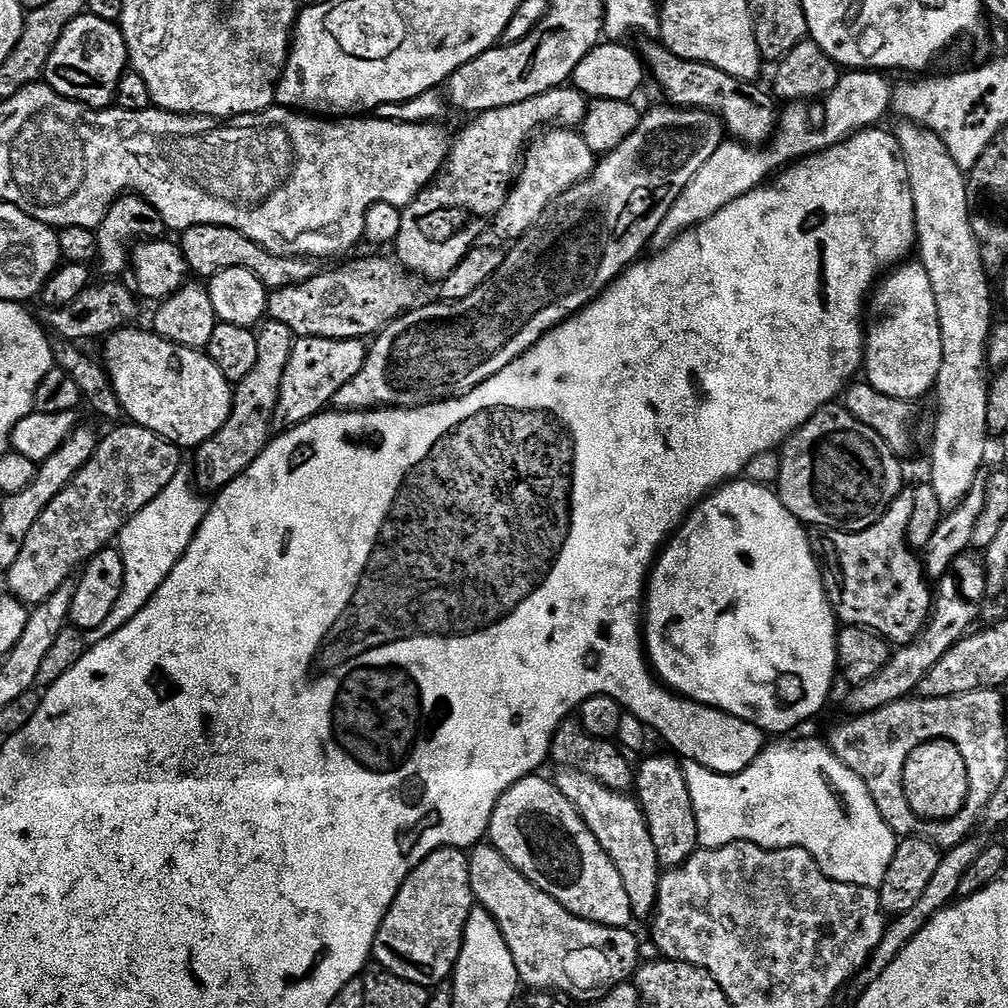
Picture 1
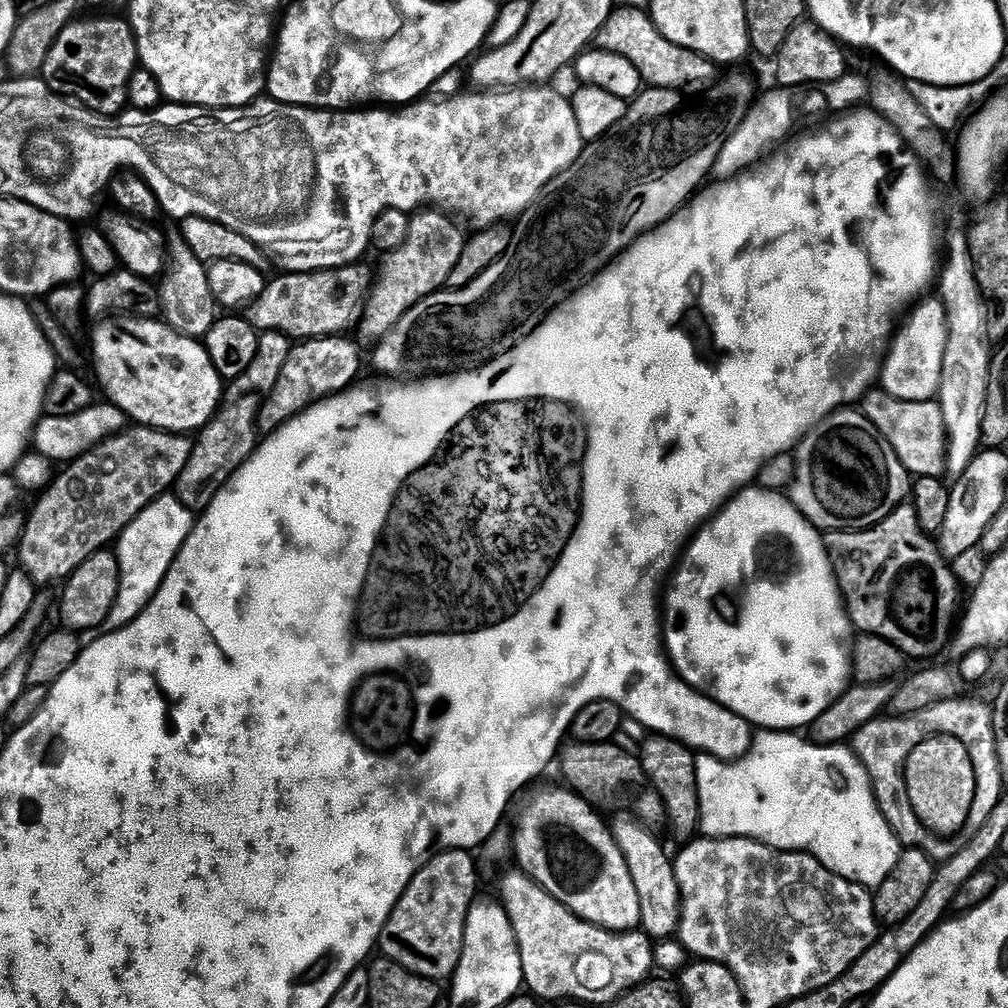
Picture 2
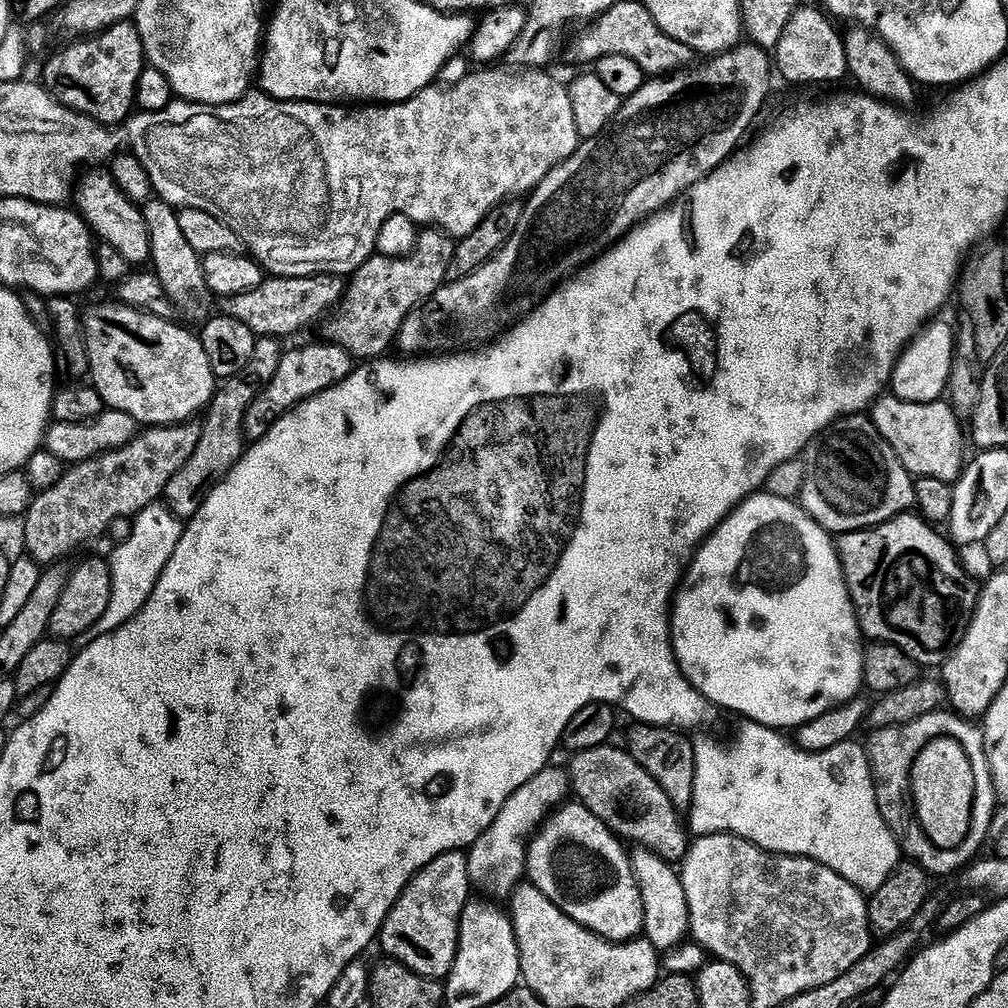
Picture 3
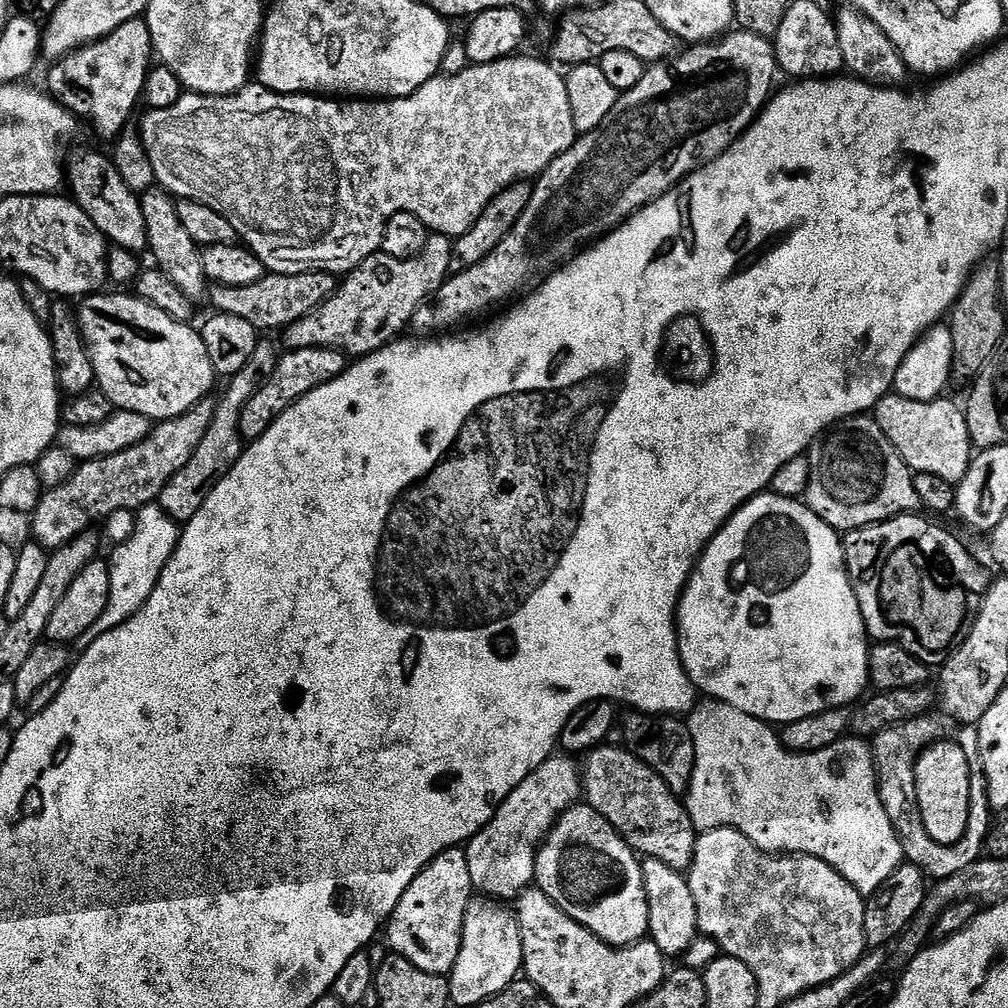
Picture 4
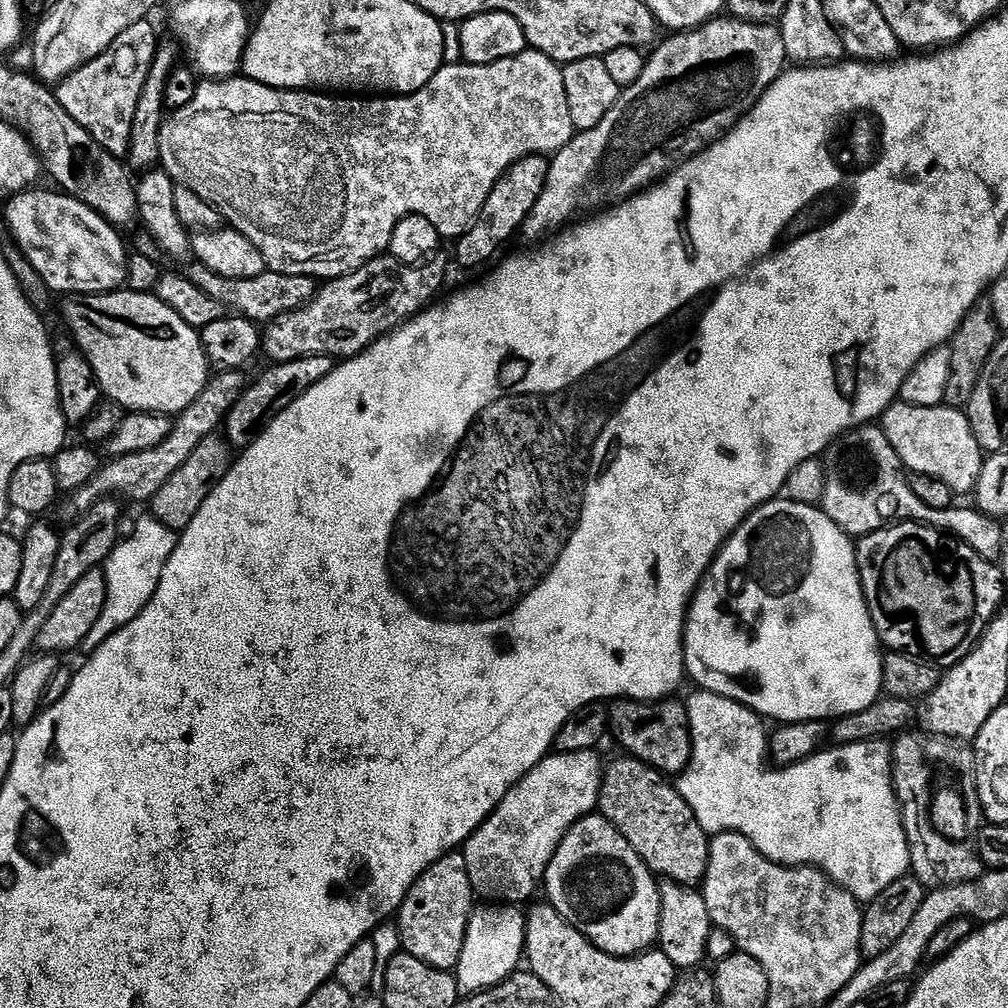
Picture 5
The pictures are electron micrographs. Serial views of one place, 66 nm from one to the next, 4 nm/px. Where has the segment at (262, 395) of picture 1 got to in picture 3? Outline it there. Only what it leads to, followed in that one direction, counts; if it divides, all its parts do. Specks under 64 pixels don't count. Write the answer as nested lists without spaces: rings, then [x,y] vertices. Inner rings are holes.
[[[275,336],[259,337],[254,346],[254,358],[250,358],[250,366],[246,366],[242,374],[223,381],[217,387],[216,394],[212,397],[212,402],[203,417],[204,424],[199,425],[200,437],[194,454],[190,454],[186,466],[182,466],[182,470],[178,470],[174,478],[170,478],[163,494],[168,507],[181,521],[191,520],[198,514],[198,510],[202,510],[206,498],[210,498],[213,490],[228,478],[230,470],[234,470],[236,463],[244,457],[246,451],[244,415],[250,410],[256,397],[263,392],[264,386],[272,381],[274,374],[278,374],[278,366],[285,354],[285,349],[280,348],[280,344],[281,341]]]

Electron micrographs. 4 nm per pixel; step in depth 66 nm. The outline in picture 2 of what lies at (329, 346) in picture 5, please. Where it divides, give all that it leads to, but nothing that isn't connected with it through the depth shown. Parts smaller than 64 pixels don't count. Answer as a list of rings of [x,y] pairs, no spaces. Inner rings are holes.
[[[420,210],[409,219],[408,233],[406,242],[398,246],[393,252],[387,253],[383,257],[384,269],[378,272],[378,279],[368,297],[368,303],[365,305],[364,314],[358,325],[358,333],[369,346],[375,345],[384,335],[390,331],[394,325],[400,321],[402,314],[406,314],[418,302],[422,302],[428,296],[441,291],[450,278],[450,272],[457,266],[459,258],[462,256],[463,248],[466,243],[465,237],[460,237],[456,233],[456,228],[444,216],[445,213],[440,210]]]

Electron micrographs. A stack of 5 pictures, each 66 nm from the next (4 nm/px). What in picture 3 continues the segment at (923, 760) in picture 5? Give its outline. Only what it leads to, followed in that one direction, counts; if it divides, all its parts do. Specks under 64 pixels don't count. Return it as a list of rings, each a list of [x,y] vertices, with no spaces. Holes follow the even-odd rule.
[[[941,710],[922,714],[914,722],[906,722],[902,726],[878,728],[871,733],[873,736],[866,743],[868,764],[872,767],[872,778],[876,782],[876,801],[878,810],[892,831],[892,837],[900,845],[901,853],[909,861],[922,865],[933,877],[946,876],[950,872],[971,863],[976,857],[976,851],[983,844],[984,839],[989,839],[992,823],[988,821],[988,812],[984,816],[972,816],[976,821],[976,828],[969,826],[969,833],[956,849],[939,849],[923,832],[923,827],[917,820],[914,811],[911,790],[911,768],[919,752],[934,739],[952,737],[964,748],[966,754],[970,752],[988,752],[984,745],[984,730],[979,723],[965,718],[952,710]]]

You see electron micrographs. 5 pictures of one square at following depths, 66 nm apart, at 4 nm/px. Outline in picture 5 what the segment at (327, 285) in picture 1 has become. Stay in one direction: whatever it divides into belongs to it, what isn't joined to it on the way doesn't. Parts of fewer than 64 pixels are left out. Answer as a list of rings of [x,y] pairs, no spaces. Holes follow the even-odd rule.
[[[192,262],[186,269],[188,279],[202,290],[202,294],[210,294],[214,302],[218,302],[229,313],[245,316],[257,326],[265,326],[282,314],[290,314],[302,306],[306,306],[316,297],[318,284],[313,277],[302,274],[282,274],[266,270],[258,274],[258,278],[222,278],[222,274],[214,274],[206,265]]]

